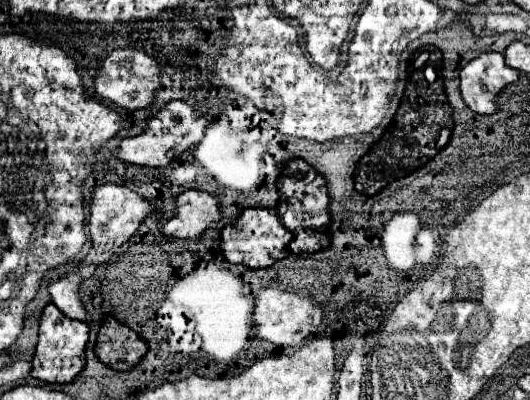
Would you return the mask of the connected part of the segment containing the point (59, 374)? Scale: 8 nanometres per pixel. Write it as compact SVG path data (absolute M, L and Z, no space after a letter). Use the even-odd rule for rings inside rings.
M49 303L39 321L39 343L33 357L31 375L47 383L71 383L85 369L87 341L89 341L87 323L65 317L53 303Z

